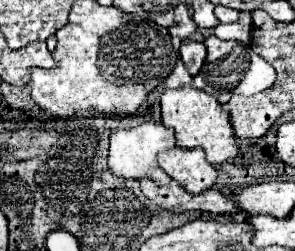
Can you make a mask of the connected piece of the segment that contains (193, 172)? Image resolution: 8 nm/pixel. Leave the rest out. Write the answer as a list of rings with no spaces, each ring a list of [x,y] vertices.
[[[174,146],[172,150],[160,152],[158,162],[160,168],[190,194],[200,194],[212,188],[218,178],[218,170],[206,162],[204,150],[200,148],[186,150]]]

